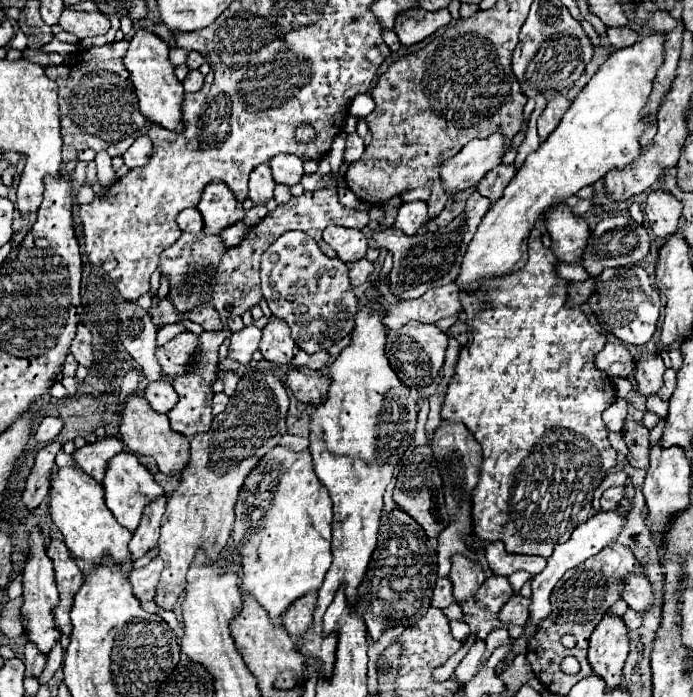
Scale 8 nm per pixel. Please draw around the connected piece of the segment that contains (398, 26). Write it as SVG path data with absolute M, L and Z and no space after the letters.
M422 8L418 10L406 10L398 14L394 30L404 46L412 46L426 36L434 34L438 28L446 26L452 20L448 10L436 10L436 12L426 12Z

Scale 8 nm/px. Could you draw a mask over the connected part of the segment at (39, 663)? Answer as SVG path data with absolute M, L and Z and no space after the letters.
M32 642L26 644L24 654L26 654L26 674L40 676L44 670L44 664L46 664L46 654L42 654L38 648L34 648Z

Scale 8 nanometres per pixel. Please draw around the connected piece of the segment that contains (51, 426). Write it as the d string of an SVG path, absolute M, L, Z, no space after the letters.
M45 417L36 430L34 437L38 443L52 442L63 428L63 422L59 418Z

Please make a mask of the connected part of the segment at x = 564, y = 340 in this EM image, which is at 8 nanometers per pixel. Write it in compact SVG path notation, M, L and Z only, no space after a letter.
M530 236L528 252L530 252L530 260L522 270L518 270L510 276L504 276L502 280L490 282L488 288L482 290L484 298L480 298L478 304L476 304L476 298L472 298L474 302L470 306L466 306L466 310L470 314L468 316L468 338L470 340L468 340L468 346L464 350L460 350L456 374L452 376L452 380L448 384L448 392L446 392L440 416L444 420L452 420L452 422L460 420L474 434L474 438L482 444L484 462L482 462L478 486L472 492L472 518L474 518L476 536L482 538L484 542L500 540L506 544L506 550L514 552L514 554L536 554L542 558L550 558L554 546L560 542L566 542L570 538L570 534L574 532L574 528L578 524L586 522L594 514L592 512L594 490L616 468L616 450L610 446L608 428L602 422L602 412L616 400L616 388L610 382L610 378L606 378L606 374L602 374L594 366L594 354L604 348L606 336L588 322L588 316L582 312L580 304L578 306L568 304L570 282L556 274L556 266L558 266L556 256L552 254L550 248L546 248L542 244L540 236Z

